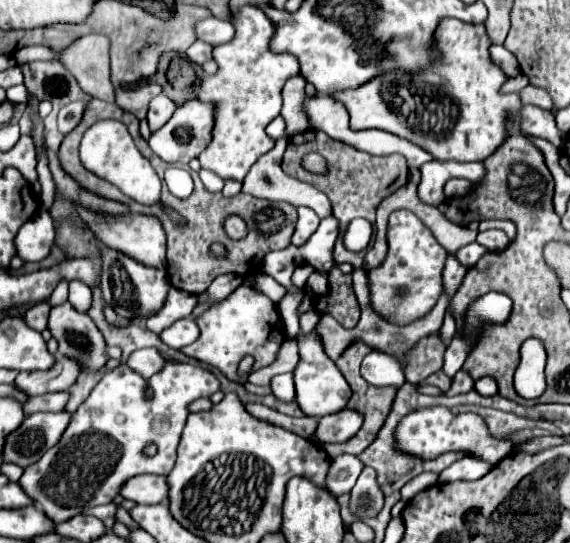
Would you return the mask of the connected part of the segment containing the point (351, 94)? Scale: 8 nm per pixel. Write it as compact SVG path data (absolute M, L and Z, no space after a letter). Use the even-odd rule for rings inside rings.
M446 18L436 30L436 46L444 58L428 72L404 76L404 80L402 76L396 80L396 74L384 74L360 88L340 90L332 96L348 108L350 126L354 130L380 128L394 132L418 144L438 160L482 162L508 140L510 126L520 130L520 96L500 94L508 76L490 56L492 40L488 40L484 24L466 24ZM400 90L410 92L410 112L402 112L396 106L396 100L404 102Z

